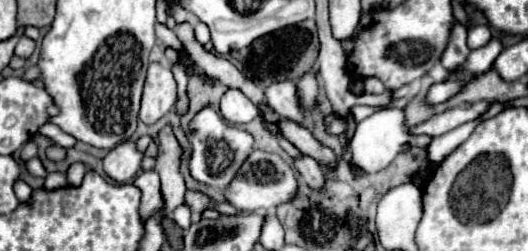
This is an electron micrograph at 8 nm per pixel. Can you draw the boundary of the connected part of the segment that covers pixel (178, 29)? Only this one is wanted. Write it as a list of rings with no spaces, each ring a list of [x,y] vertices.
[[[177,23],[175,29],[173,29],[179,37],[179,41],[183,43],[183,47],[187,49],[187,53],[191,55],[191,59],[195,61],[195,65],[205,71],[207,75],[211,75],[213,79],[219,79],[223,85],[227,87],[235,87],[239,91],[243,91],[261,111],[263,111],[263,117],[267,121],[277,121],[281,119],[279,115],[275,115],[275,111],[271,111],[271,107],[267,107],[267,101],[263,99],[263,91],[253,83],[249,81],[243,73],[237,71],[237,67],[227,61],[225,57],[213,53],[213,51],[207,51],[193,35],[193,27],[189,23]]]

